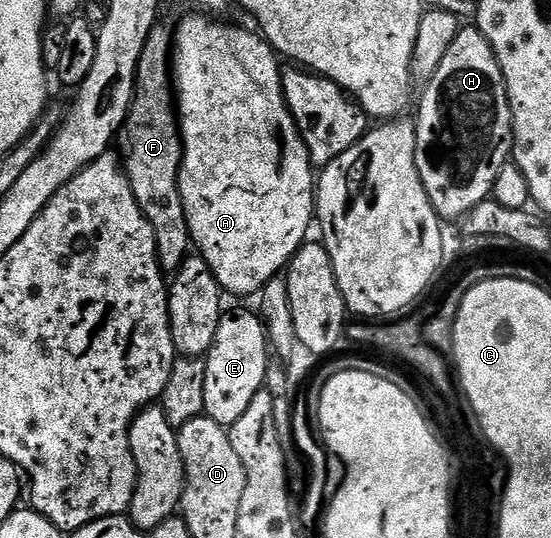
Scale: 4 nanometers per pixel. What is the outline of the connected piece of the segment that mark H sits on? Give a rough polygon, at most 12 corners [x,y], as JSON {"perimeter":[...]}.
{"perimeter":[[462,26],[420,94],[415,165],[442,220],[513,153],[505,78]]}

